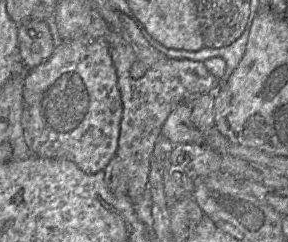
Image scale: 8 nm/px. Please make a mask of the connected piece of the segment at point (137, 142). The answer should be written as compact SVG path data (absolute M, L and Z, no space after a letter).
M109 29L106 44L116 69L123 112L120 121L116 156L127 175L126 195L134 204L147 188L150 157L161 127L173 108L186 94L212 94L218 92L220 79L212 75L203 62L189 59L166 58L154 64L142 77L134 79L130 70L136 60L133 47L121 35Z

